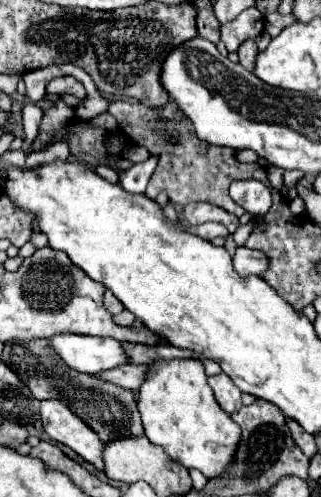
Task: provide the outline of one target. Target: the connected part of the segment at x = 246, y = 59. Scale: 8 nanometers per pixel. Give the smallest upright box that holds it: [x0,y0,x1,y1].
[238,40,258,70]

